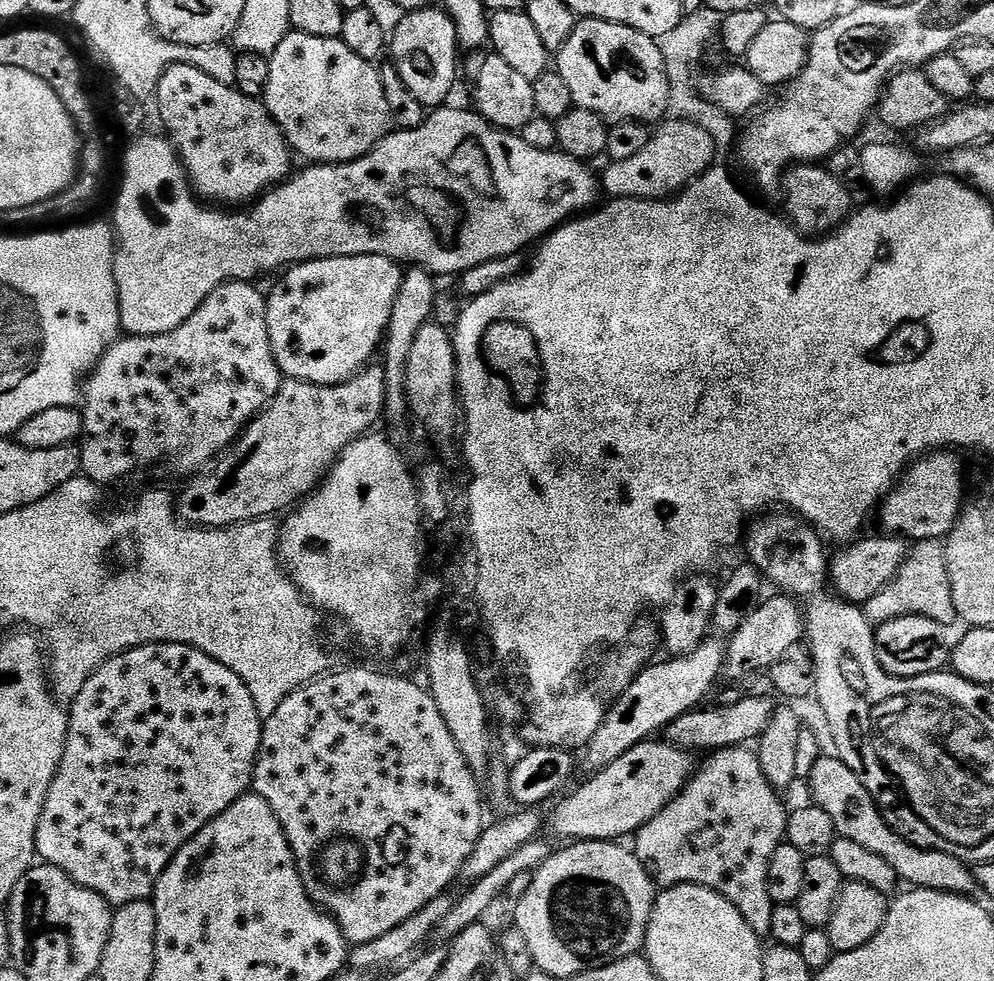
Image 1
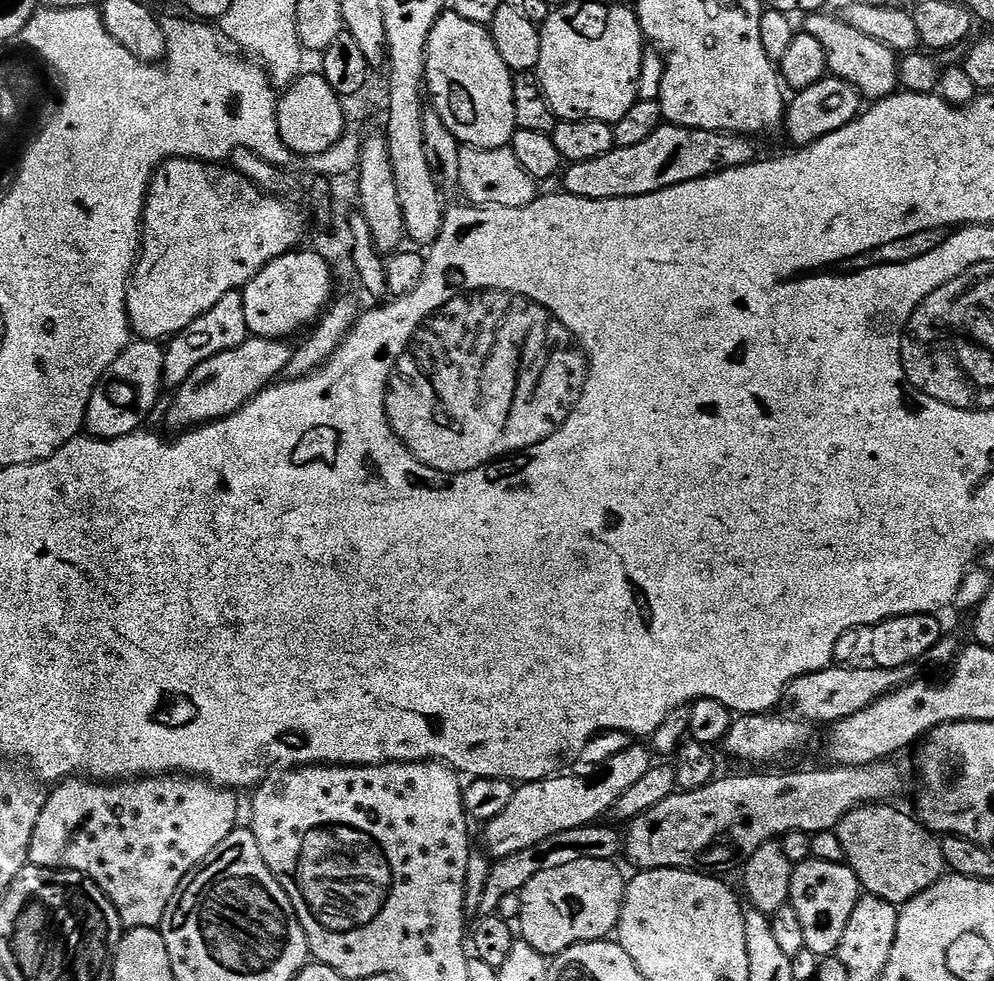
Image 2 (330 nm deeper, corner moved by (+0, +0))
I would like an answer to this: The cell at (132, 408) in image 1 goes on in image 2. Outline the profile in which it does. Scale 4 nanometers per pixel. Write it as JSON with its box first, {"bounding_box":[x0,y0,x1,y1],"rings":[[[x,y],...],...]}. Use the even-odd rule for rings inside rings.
{"bounding_box":[164,290,250,386],"rings":[[[237,290],[226,294],[218,306],[206,310],[206,314],[199,316],[186,330],[182,330],[177,336],[171,337],[164,348],[164,382],[168,386],[178,386],[190,378],[190,374],[206,358],[214,358],[214,354],[222,354],[226,350],[234,350],[242,346],[242,342],[250,339],[250,333],[246,326],[246,306],[244,305],[243,291]]]}

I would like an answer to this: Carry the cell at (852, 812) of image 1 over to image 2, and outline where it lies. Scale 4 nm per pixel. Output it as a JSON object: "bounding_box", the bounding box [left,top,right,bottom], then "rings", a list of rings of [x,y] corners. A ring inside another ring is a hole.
{"bounding_box":[834,802,946,906],"rings":[[[884,802],[858,807],[842,817],[834,831],[836,837],[842,842],[845,861],[854,870],[861,889],[867,895],[877,896],[891,904],[903,906],[930,886],[937,884],[945,875],[946,865],[940,840],[929,832],[915,815],[907,816],[906,813],[892,807],[896,806],[889,806]]]}

